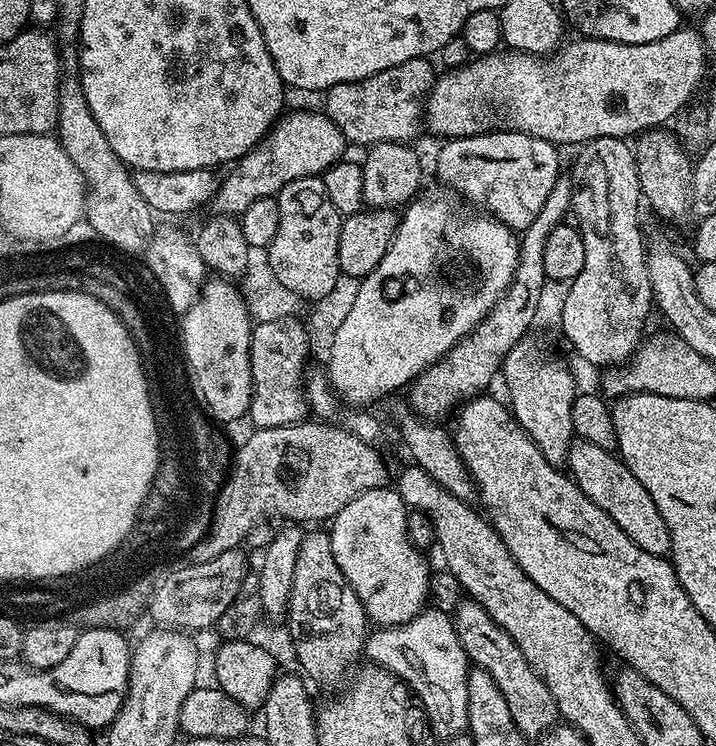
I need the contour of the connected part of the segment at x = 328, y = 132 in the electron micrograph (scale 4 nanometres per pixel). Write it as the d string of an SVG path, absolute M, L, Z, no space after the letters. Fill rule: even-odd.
M323 111L290 112L251 152L231 165L232 173L228 177L225 175L221 179L214 201L219 215L239 217L246 206L258 202L258 198L276 196L280 188L286 186L286 182L294 182L294 178L321 175L345 155L346 141L342 130L338 130L336 123Z

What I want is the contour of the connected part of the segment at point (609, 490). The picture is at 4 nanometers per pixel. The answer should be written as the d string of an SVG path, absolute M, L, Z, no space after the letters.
M576 438L573 439L568 451L566 468L582 490L582 494L586 494L598 507L606 510L606 514L610 514L610 518L614 518L614 522L618 522L622 531L634 543L642 546L642 550L663 557L671 553L672 535L666 524L666 518L662 518L646 486L642 486L642 482L634 478L634 474L624 465L619 455L602 450L602 446L589 440Z

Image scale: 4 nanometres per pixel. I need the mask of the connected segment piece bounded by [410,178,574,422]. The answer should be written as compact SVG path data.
M571 179L557 180L550 198L546 198L546 206L530 222L530 226L523 229L520 241L520 266L516 269L516 277L508 293L496 304L496 309L484 319L484 323L471 332L465 340L460 341L452 351L447 352L436 364L431 364L421 376L417 376L411 385L411 407L421 417L436 422L448 411L459 409L465 402L481 395L484 388L492 379L497 379L498 373L503 369L504 359L514 350L514 346L524 336L533 331L532 323L540 312L540 303L544 300L544 251L546 238L558 225L565 223L564 216L573 211L572 193L574 184Z

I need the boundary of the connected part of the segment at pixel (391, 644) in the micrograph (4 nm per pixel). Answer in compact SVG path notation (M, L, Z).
M433 606L425 607L424 611L405 624L399 624L393 628L377 627L366 641L366 656L372 659L369 661L373 665L385 668L388 672L395 674L399 680L404 681L421 703L426 700L434 702L434 686L436 684L440 688L450 686L448 692L458 692L458 690L454 690L454 686L460 686L460 682L454 672L446 672L446 666L462 666L462 678L468 678L470 671L470 661L468 655L464 653L464 647L460 641L460 635L456 632L453 617Z

